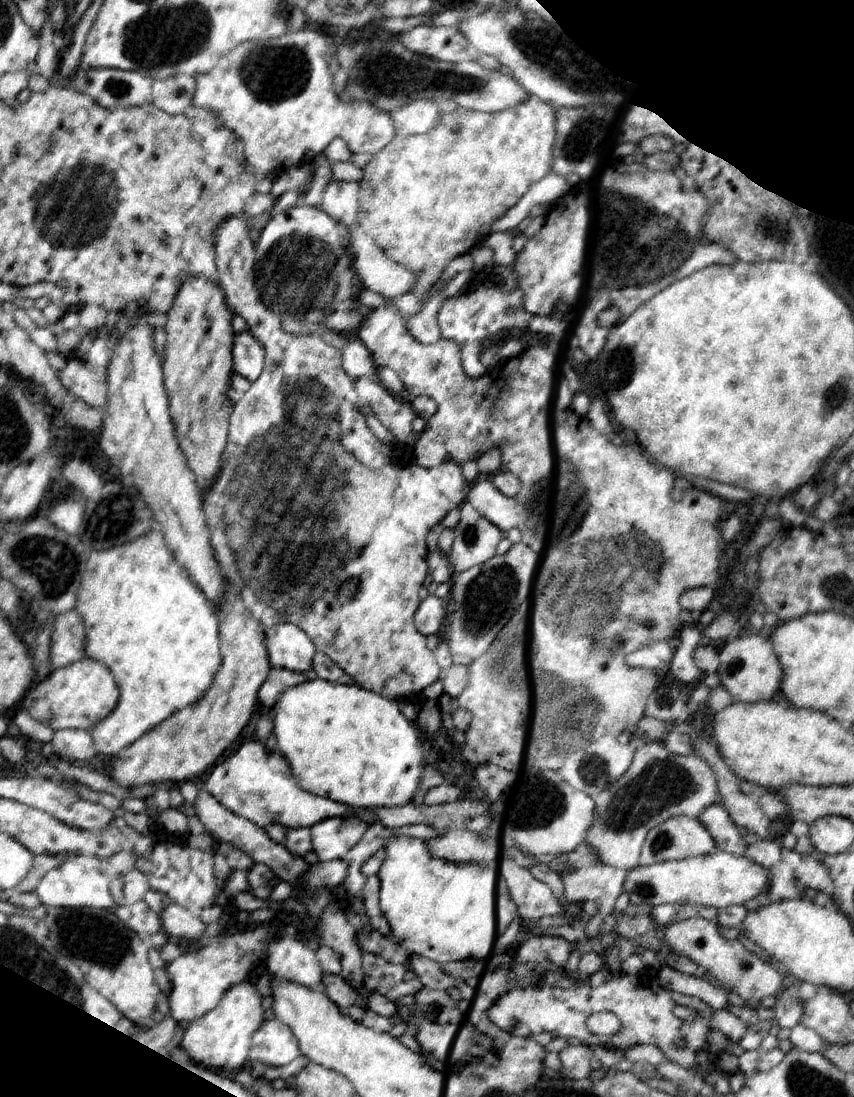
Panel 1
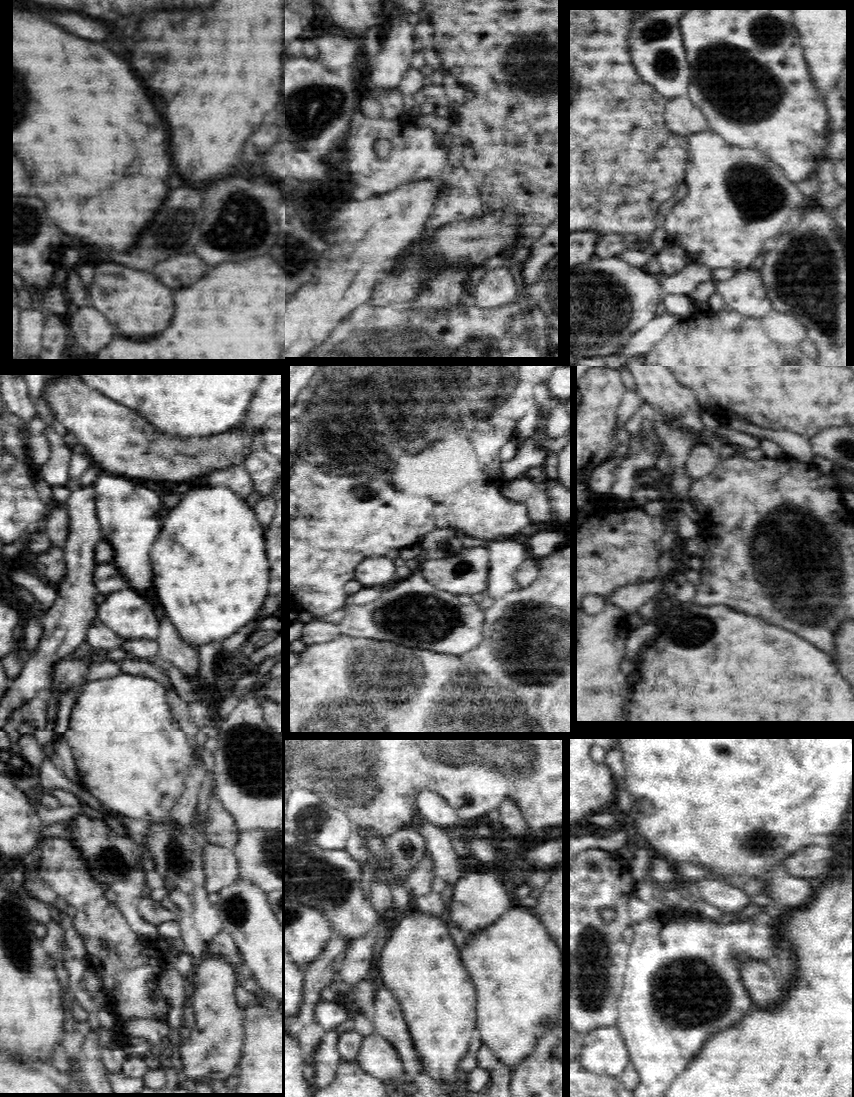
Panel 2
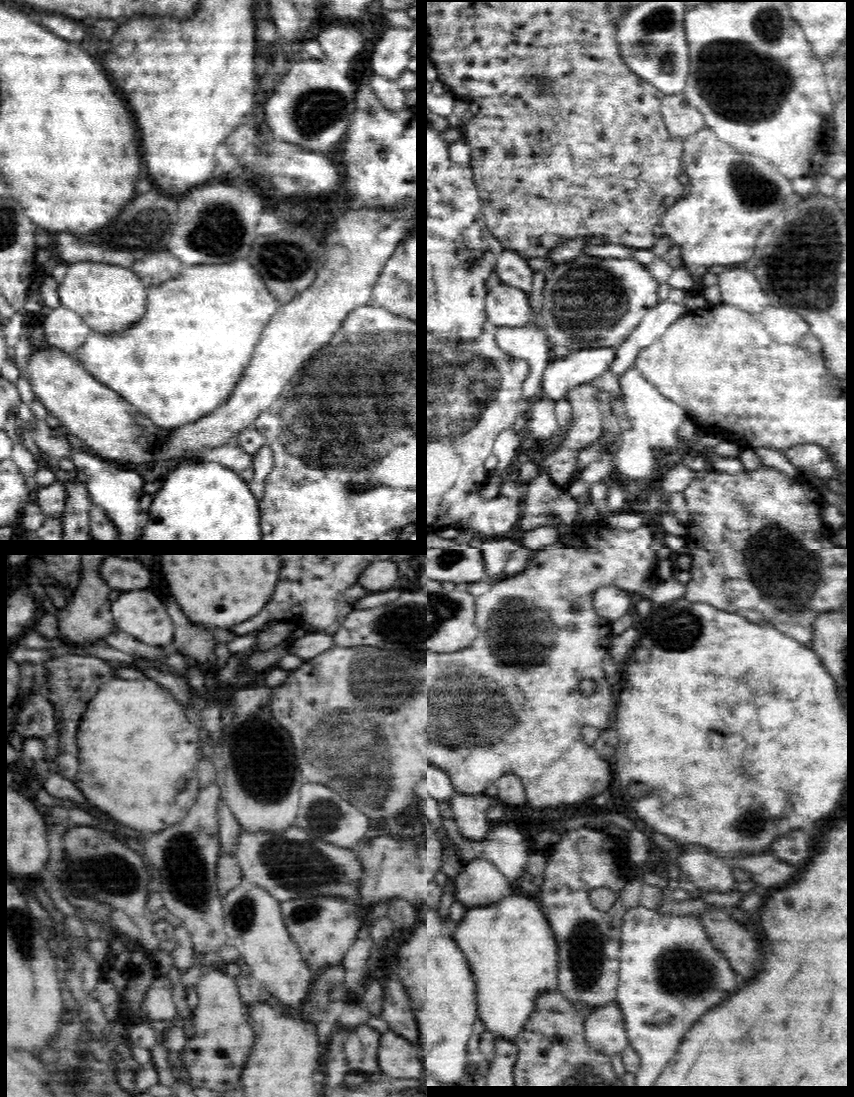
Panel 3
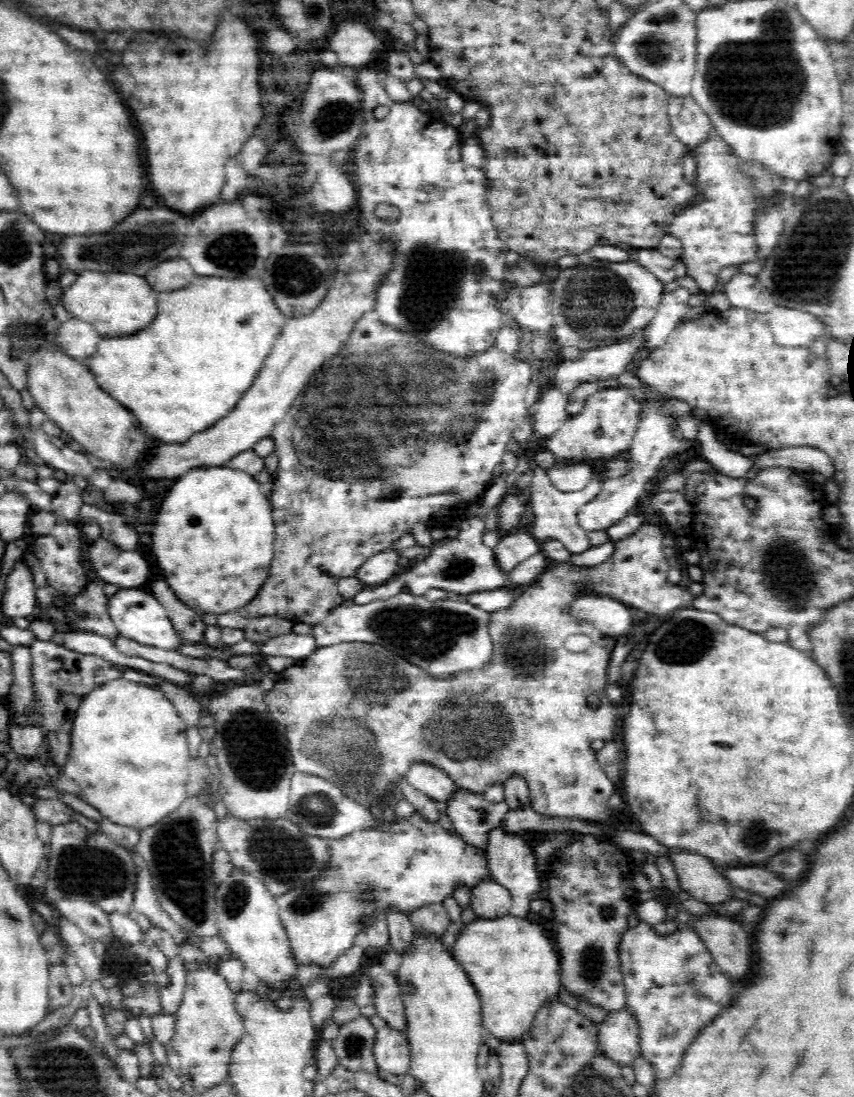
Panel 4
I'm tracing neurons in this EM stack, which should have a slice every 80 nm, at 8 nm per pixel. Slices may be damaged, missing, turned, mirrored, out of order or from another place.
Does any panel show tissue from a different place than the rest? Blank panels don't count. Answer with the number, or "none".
none

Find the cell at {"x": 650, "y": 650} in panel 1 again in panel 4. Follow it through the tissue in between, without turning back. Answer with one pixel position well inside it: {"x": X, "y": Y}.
{"x": 429, "y": 780}

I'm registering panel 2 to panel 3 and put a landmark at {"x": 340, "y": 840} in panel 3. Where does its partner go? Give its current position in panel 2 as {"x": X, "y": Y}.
{"x": 326, "y": 842}

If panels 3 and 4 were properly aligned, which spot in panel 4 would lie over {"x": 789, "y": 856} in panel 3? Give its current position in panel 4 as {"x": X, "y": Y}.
{"x": 796, "y": 867}

